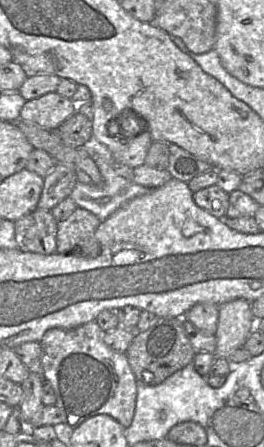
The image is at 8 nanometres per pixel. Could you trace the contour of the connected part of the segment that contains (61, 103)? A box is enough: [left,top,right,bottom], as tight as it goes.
[20,92,77,130]

